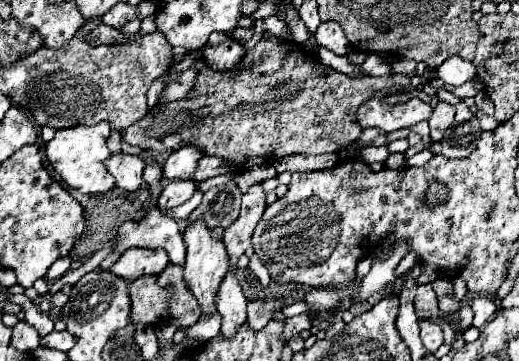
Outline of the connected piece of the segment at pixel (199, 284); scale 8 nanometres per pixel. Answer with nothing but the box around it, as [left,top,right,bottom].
[184,220,230,314]

